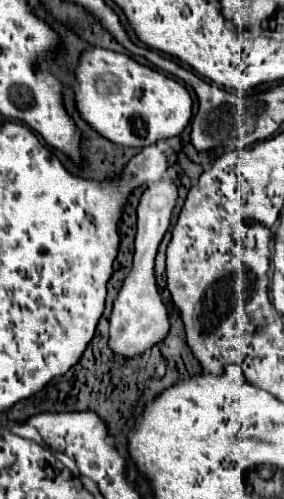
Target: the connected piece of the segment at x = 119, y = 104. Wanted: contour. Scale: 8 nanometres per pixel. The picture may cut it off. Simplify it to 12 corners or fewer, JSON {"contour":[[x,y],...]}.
{"contour":[[86,49],[78,115],[150,147],[184,131],[188,89],[124,53]]}

